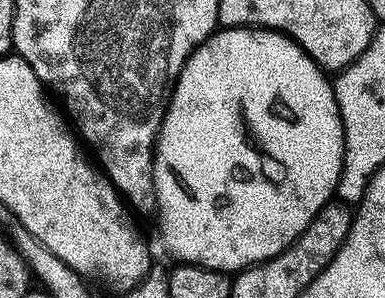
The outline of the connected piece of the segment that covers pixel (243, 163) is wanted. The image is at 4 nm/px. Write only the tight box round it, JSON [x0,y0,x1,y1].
[154,27,346,273]

